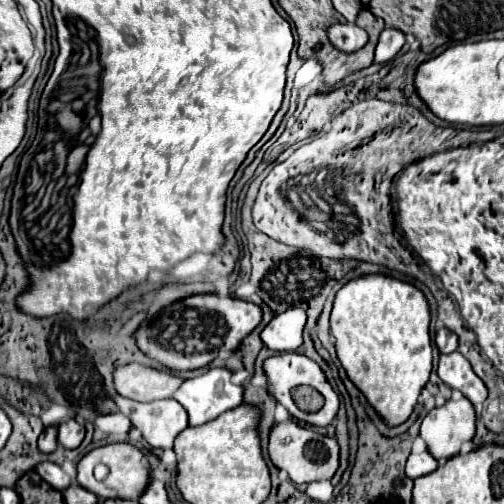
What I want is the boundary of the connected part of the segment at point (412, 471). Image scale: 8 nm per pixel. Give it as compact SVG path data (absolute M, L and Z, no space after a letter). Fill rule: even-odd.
M428 450L418 452L418 454L412 452L412 454L408 456L406 474L408 474L412 480L416 480L416 478L420 478L420 476L426 476L426 474L434 472L436 468L438 468L438 460L434 460L434 456L430 456Z

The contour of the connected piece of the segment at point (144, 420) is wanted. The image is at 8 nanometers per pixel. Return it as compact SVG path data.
M116 396L114 400L118 408L142 432L144 440L154 448L170 448L178 432L188 426L186 410L172 398L154 400L148 404L122 396Z

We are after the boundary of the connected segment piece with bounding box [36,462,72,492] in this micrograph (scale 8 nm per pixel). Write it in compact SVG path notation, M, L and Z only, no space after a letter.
M42 462L42 464L38 464L38 466L36 466L36 472L38 472L38 476L40 476L42 480L46 480L52 488L58 488L60 492L64 492L64 490L72 484L70 476L68 476L60 466L56 466L56 464L52 464L52 462Z

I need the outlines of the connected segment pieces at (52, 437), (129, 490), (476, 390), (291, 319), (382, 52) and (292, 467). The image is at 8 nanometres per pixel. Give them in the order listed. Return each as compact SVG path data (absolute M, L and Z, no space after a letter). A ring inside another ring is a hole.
M46 428L44 432L42 432L42 436L38 438L38 448L40 448L40 452L44 452L44 454L50 454L50 452L54 452L56 448L58 448L58 442L56 442L56 428Z
M108 444L102 448L94 448L78 462L78 484L82 488L90 490L92 494L96 494L100 500L108 500L108 498L138 500L138 496L142 496L142 490L146 490L146 484L150 484L150 476L152 476L150 464L144 462L144 454L132 444ZM96 464L106 464L110 468L106 486L104 486L104 482L98 482L92 474Z
M458 352L440 356L438 376L446 386L460 390L472 404L482 404L488 398L486 386L474 374L474 370L470 368L470 362L462 358Z
M288 308L276 314L272 322L262 330L262 342L276 352L294 352L302 346L302 330L306 324L306 312L302 308Z
M384 28L384 32L380 34L380 40L376 44L376 50L374 50L374 62L386 64L400 52L402 46L404 46L404 34L394 28Z
M280 422L272 428L268 452L270 452L270 460L274 462L274 466L288 472L288 476L294 484L332 480L332 476L338 470L338 458L340 458L338 442L334 438L328 438L328 436L322 436L308 428L302 428L294 422Z

